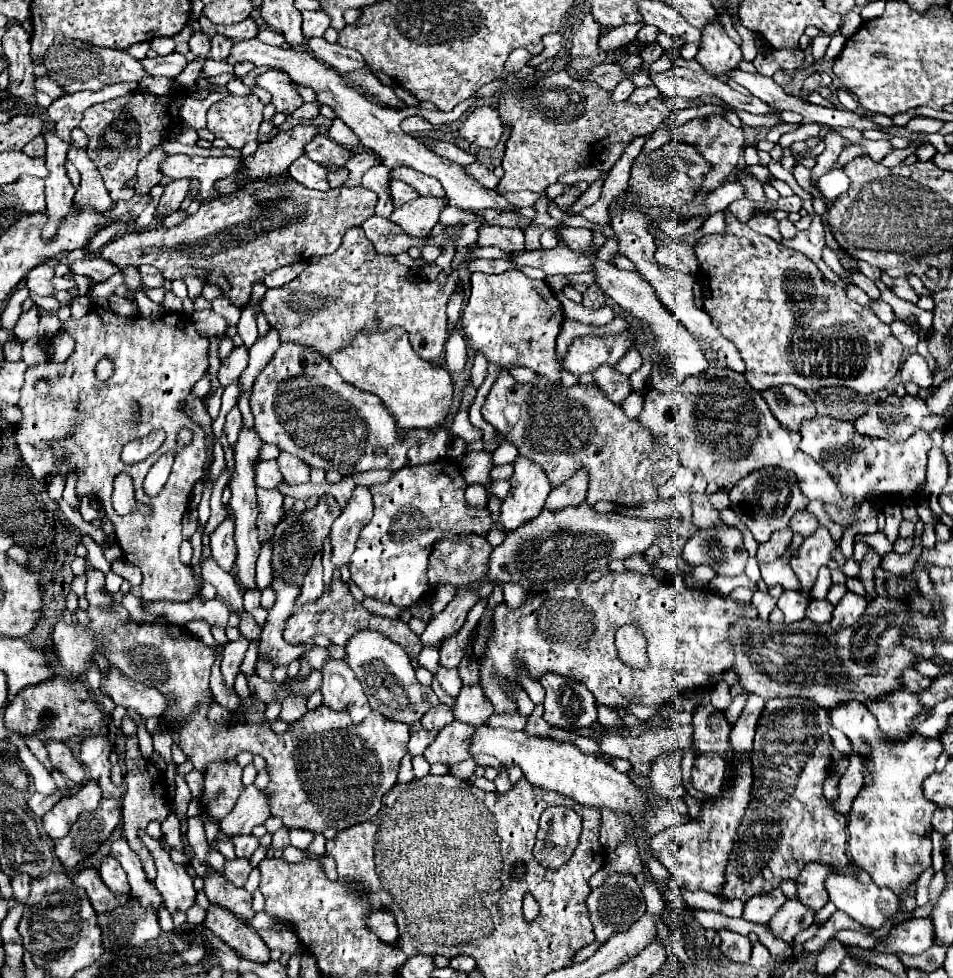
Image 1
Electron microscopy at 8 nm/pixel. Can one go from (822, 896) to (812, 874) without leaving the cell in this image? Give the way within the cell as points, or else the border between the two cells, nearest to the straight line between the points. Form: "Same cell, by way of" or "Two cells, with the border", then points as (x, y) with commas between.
Same cell, by way of (816, 885)

